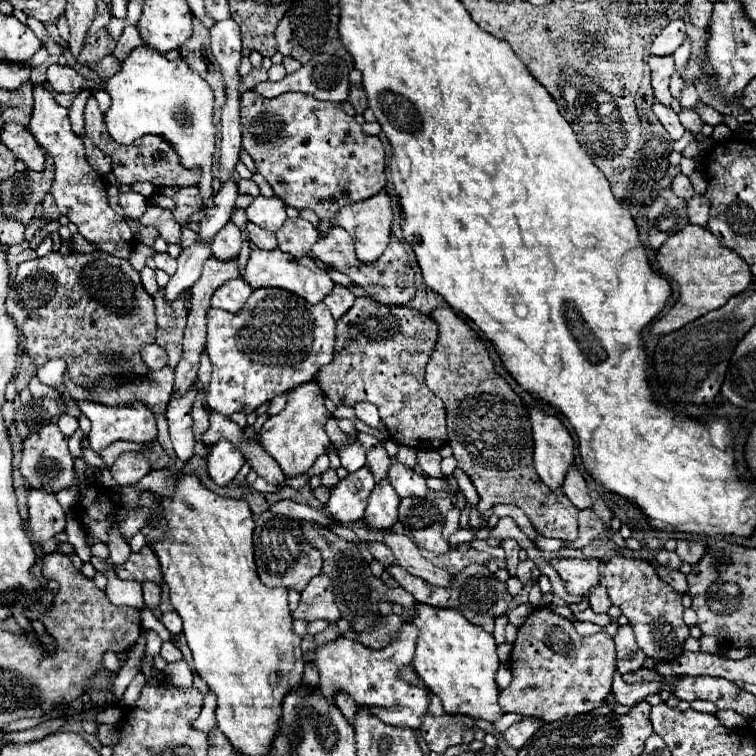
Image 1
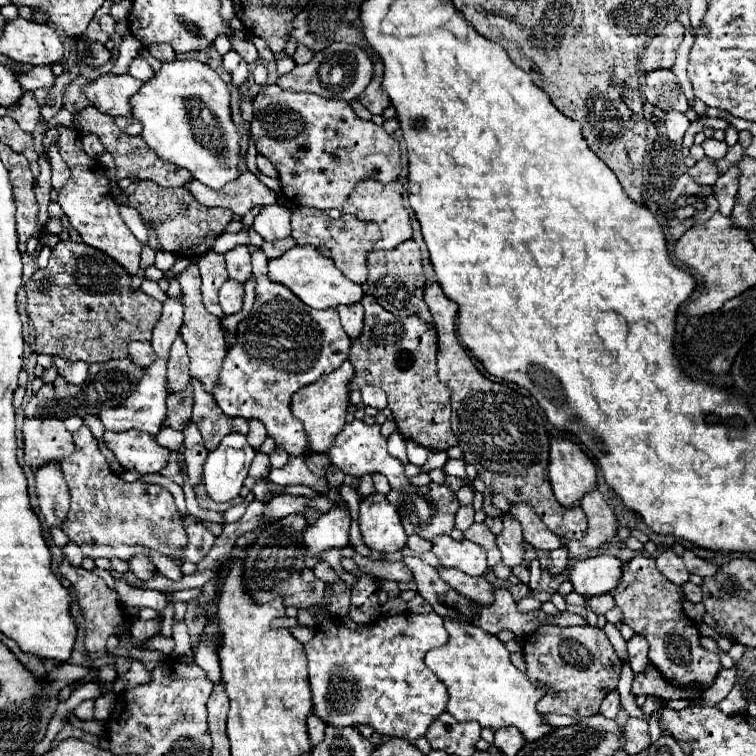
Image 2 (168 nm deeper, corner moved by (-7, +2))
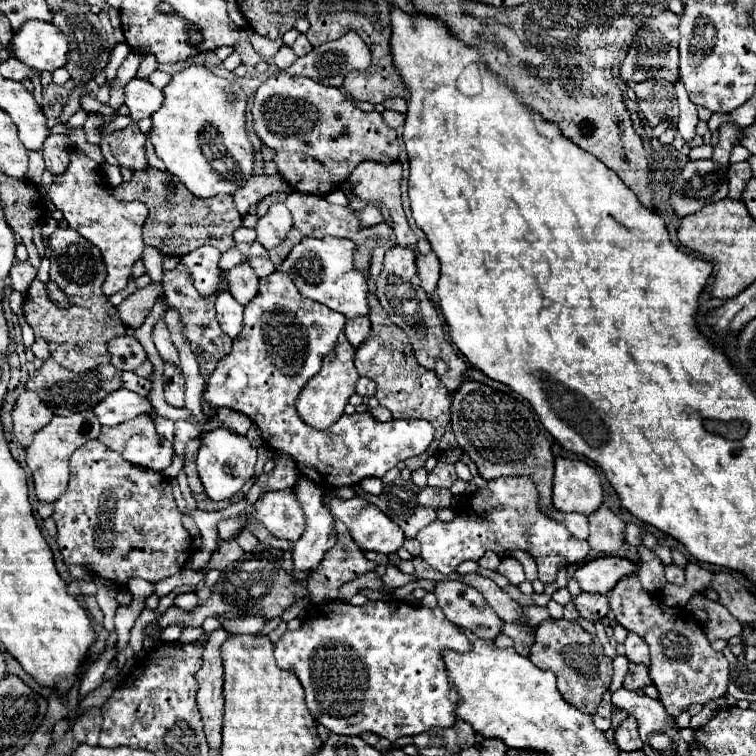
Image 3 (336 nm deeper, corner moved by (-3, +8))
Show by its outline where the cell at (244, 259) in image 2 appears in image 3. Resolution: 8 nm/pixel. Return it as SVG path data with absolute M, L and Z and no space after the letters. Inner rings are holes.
M240 264L228 270L228 284L230 284L230 294L246 306L256 294L258 294L258 278L250 264Z

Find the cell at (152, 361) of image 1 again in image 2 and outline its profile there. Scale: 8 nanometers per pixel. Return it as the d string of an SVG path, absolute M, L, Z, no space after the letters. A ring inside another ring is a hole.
M134 342L132 346L128 346L128 352L130 352L130 358L140 366L148 366L156 362L156 352L152 350L150 342Z

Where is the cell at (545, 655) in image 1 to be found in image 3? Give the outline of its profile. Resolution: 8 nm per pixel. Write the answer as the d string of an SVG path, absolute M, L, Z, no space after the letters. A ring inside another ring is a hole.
M548 620L536 628L536 640L528 656L540 670L556 674L558 690L566 702L578 710L594 714L602 694L608 690L612 680L612 660L604 656L602 644L596 636L584 632L578 622L570 620Z

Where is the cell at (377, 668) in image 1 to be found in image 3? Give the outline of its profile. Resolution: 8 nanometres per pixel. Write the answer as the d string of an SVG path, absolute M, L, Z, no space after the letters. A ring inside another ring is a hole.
M340 600L312 604L302 626L298 630L286 630L274 644L276 664L298 676L306 690L306 704L318 724L334 734L360 736L374 732L390 742L456 724L456 702L460 702L460 694L448 680L442 656L446 650L470 652L472 642L460 626L446 620L440 608L414 608L402 600L366 602L364 606L352 606Z

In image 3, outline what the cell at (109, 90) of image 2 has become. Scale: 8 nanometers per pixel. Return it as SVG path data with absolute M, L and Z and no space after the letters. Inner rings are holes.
M134 78L126 86L126 106L128 106L132 122L142 118L150 118L156 110L160 110L164 102L164 92L152 86L148 80Z

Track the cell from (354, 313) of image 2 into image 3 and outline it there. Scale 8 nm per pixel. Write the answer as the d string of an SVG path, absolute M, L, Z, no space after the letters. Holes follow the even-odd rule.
M354 318L354 320L346 320L344 326L344 334L348 338L348 342L358 348L364 340L368 340L370 336L370 320L368 318Z

